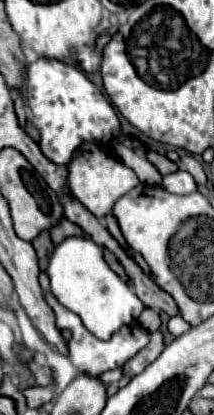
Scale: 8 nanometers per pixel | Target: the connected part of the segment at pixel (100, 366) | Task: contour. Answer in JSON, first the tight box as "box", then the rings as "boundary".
{"box":[45,293,149,377],"boundary":[[[47,293],[45,299],[47,299],[47,303],[51,305],[51,309],[55,311],[57,327],[59,327],[59,329],[67,329],[67,331],[73,333],[73,337],[67,341],[67,345],[69,345],[69,355],[67,355],[67,357],[71,359],[71,363],[73,363],[81,373],[87,373],[87,375],[97,377],[97,375],[101,375],[101,373],[105,373],[105,371],[123,367],[123,363],[125,363],[127,359],[131,359],[135,353],[141,351],[149,342],[149,332],[142,329],[136,320],[130,324],[123,325],[109,341],[101,341],[101,339],[97,339],[95,335],[91,335],[91,333],[85,329],[85,325],[81,323],[79,315],[71,313],[71,311],[65,309],[63,305],[59,305],[59,301],[57,301],[51,293]]]}

